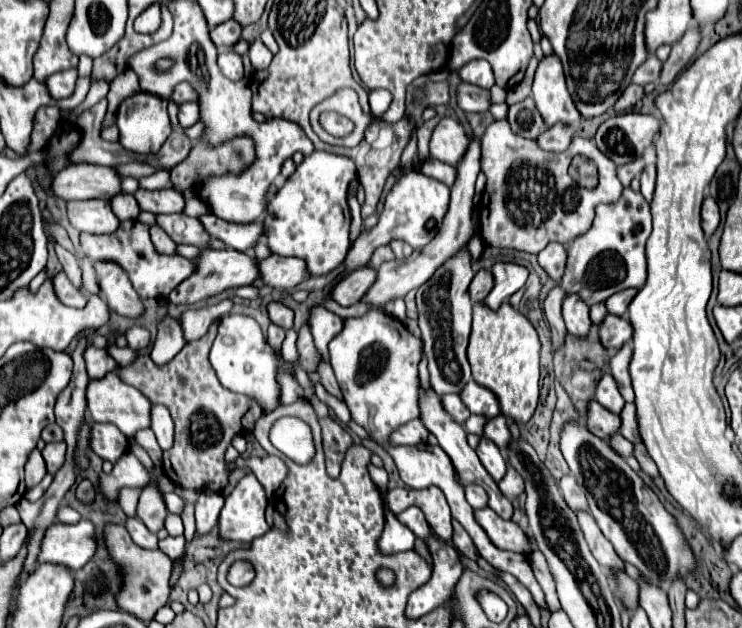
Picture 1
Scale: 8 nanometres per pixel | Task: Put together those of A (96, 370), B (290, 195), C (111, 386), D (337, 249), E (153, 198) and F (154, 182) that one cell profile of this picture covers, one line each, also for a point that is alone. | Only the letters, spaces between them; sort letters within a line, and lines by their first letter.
A
B D
C
E
F

